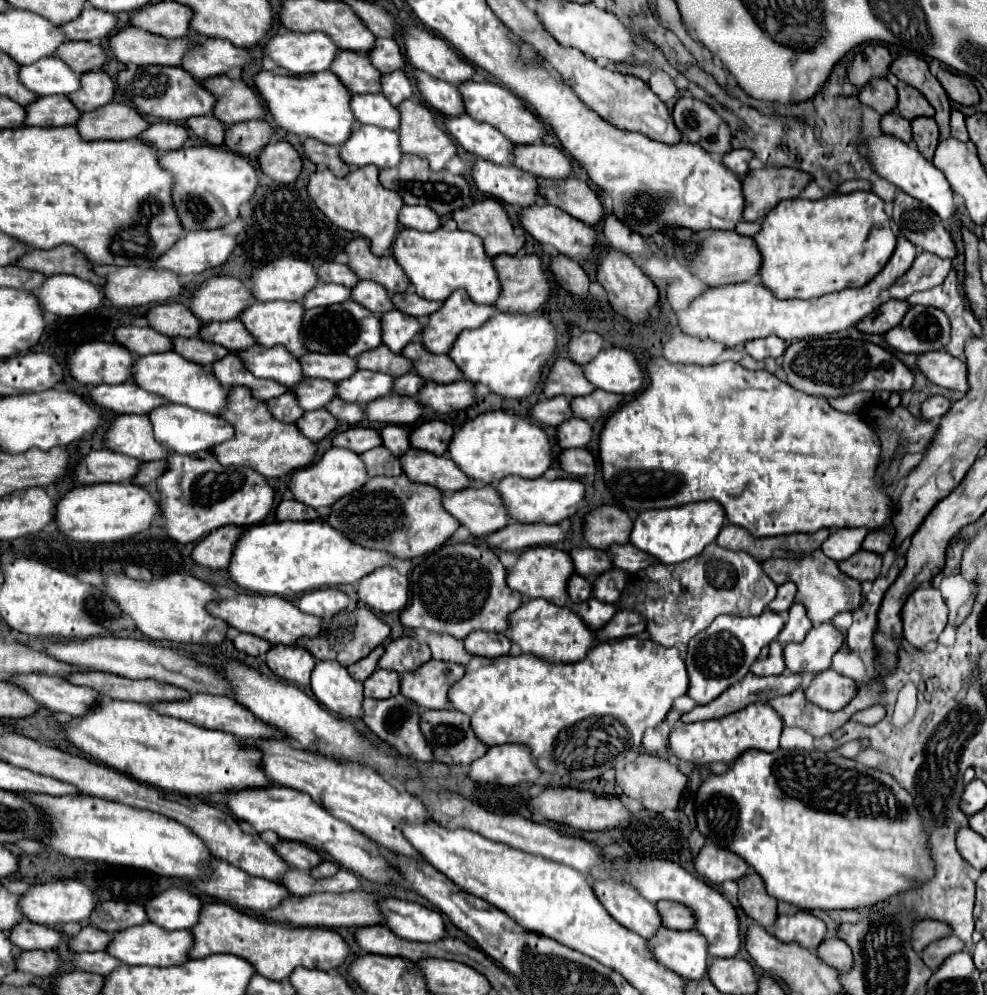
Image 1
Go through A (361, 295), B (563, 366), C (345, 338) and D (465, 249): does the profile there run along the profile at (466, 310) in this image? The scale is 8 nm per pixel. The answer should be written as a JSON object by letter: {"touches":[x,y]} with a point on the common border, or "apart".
{"A":"apart","B":"apart","C":"apart","D":{"touches":[469,296]}}

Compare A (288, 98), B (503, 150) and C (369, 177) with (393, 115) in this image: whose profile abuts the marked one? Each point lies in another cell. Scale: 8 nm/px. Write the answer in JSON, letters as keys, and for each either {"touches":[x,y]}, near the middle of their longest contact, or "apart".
{"A":{"touches":[352,110]},"B":"apart","C":"apart"}

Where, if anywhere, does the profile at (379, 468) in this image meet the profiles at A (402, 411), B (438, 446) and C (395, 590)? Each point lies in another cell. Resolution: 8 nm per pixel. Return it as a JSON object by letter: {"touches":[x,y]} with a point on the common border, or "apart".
{"A":"apart","B":"apart","C":"apart"}

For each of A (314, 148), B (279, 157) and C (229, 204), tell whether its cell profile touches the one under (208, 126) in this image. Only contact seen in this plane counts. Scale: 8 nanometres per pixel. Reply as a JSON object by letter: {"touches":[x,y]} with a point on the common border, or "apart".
{"A":"apart","B":"apart","C":{"touches":[213,145]}}

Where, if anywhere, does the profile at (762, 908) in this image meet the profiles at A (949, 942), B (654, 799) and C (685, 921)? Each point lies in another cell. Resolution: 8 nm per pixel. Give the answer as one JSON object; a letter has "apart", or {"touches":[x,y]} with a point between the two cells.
{"A":"apart","B":"apart","C":"apart"}

